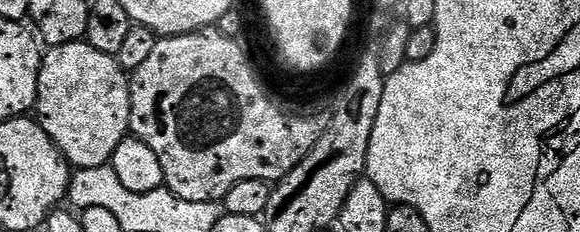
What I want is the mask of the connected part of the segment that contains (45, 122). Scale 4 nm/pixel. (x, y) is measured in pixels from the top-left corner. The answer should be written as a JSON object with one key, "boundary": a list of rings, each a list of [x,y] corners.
{"boundary":[[[87,41],[51,48],[43,56],[35,105],[35,110],[40,111],[38,122],[73,168],[102,167],[111,160],[118,145],[129,134],[131,104],[129,76],[113,56],[98,53],[98,49],[94,49]]]}

